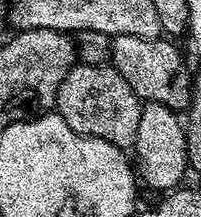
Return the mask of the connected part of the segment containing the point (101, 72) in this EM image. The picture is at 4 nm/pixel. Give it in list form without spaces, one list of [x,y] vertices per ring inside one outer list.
[[[75,64],[67,76],[63,76],[63,84],[59,84],[55,112],[67,120],[67,128],[76,134],[86,134],[88,138],[98,138],[115,146],[129,148],[136,140],[142,109],[143,103],[131,84],[127,84],[127,80],[123,80],[123,76],[111,64]]]

